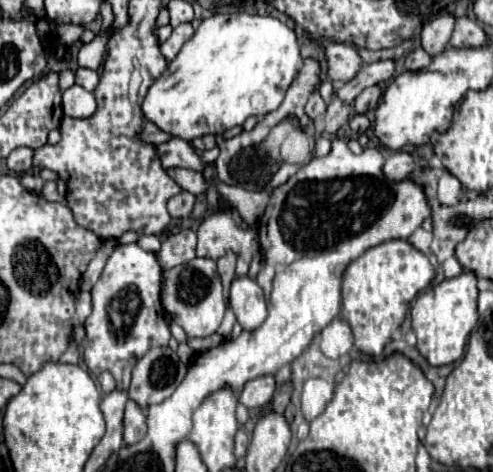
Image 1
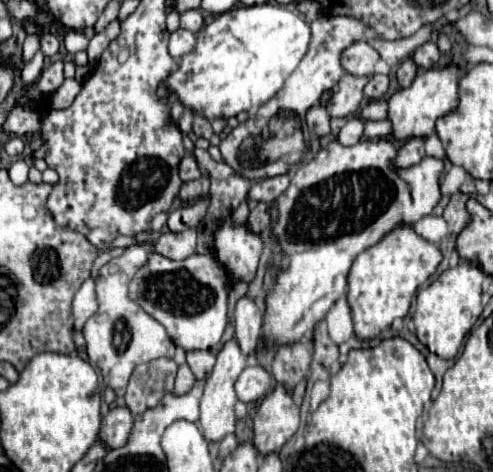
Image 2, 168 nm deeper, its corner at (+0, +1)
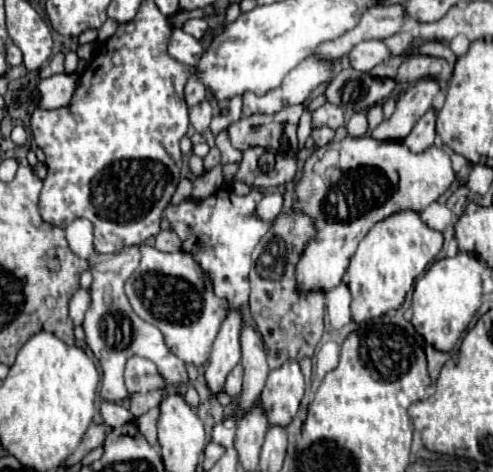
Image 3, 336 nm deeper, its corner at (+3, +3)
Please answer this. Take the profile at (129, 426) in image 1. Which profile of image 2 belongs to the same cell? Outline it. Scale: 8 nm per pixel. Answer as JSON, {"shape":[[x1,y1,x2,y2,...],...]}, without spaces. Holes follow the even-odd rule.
{"shape":[[126,406,112,408,108,416,102,420,100,438,104,438,110,448,120,448,128,442,128,436,132,434,132,424,134,424,134,418]]}

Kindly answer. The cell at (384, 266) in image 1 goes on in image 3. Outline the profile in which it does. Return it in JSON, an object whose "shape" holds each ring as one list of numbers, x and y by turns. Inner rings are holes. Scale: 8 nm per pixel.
{"shape":[[403,210,377,222,367,236,359,242,357,252,347,268,347,286,351,288,353,302,351,314,355,322,383,316,391,308,399,308,405,294,413,288,419,274,427,270,443,246,443,234,425,226,421,216,413,210]]}

